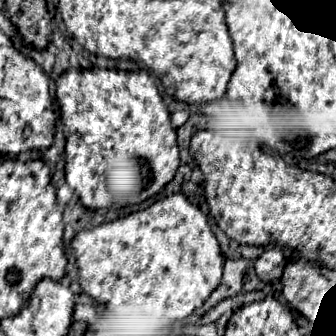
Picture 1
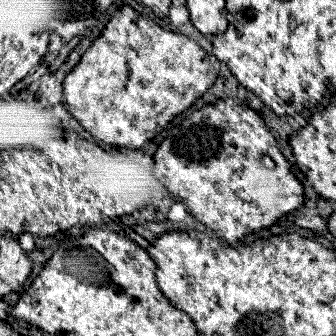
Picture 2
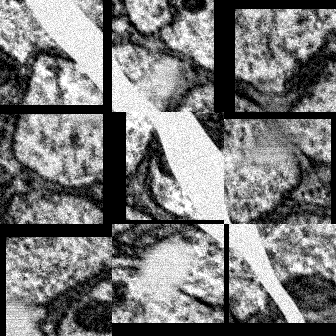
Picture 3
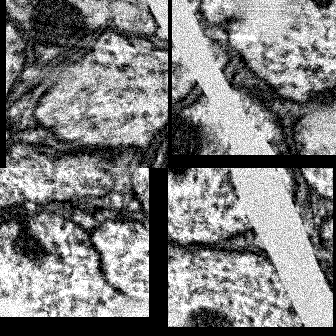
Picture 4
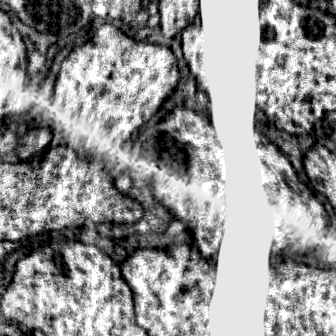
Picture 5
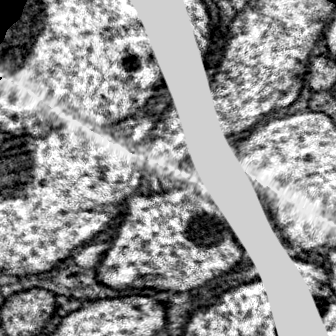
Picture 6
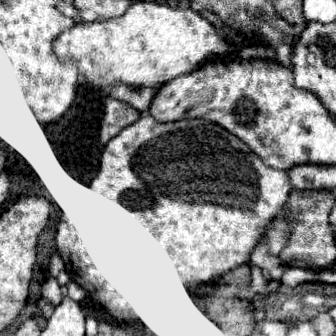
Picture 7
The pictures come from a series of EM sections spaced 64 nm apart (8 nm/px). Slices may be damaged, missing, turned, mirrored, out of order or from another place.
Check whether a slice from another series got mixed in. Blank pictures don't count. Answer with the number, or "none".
7

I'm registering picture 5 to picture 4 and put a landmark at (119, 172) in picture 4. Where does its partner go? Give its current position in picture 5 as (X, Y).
(149, 202)

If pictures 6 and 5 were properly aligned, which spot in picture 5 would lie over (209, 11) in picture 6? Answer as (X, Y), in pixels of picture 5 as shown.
(14, 260)

